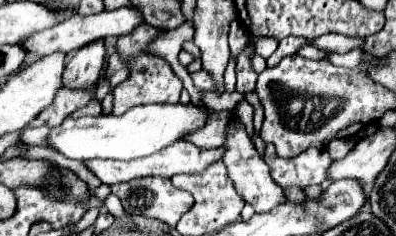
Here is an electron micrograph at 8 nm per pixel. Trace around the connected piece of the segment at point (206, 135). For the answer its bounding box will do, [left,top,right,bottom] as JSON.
[185,111,231,149]

